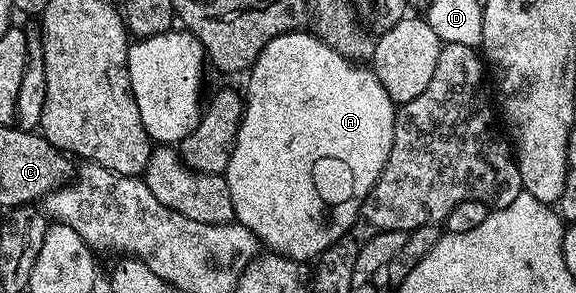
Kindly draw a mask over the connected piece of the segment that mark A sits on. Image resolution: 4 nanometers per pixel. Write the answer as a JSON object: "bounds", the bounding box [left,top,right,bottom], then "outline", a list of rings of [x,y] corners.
{"bounds":[225,29,397,261],"outline":[[[303,29],[288,31],[285,35],[273,37],[273,41],[269,41],[269,45],[265,45],[265,49],[257,57],[257,61],[254,67],[250,68],[247,77],[243,119],[239,123],[235,148],[229,157],[229,165],[225,172],[225,178],[229,185],[229,197],[233,197],[234,222],[250,229],[268,252],[286,255],[289,259],[300,261],[314,260],[322,255],[336,239],[342,239],[344,235],[348,234],[352,230],[351,226],[354,225],[355,218],[357,220],[360,218],[367,194],[374,189],[375,182],[379,180],[379,174],[383,172],[383,166],[386,165],[391,152],[397,105],[389,97],[389,93],[385,93],[381,81],[370,66],[353,63],[351,60],[341,57],[341,53],[329,49],[329,45],[325,45],[325,41],[321,41],[316,35]]]}

